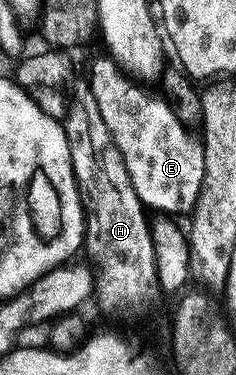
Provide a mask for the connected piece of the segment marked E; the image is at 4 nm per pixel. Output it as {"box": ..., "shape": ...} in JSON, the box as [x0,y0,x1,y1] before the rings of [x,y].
{"box":[88,55,204,215],"shape":[[[106,55],[96,58],[91,63],[88,84],[100,107],[100,115],[104,115],[104,123],[108,123],[108,131],[128,167],[128,175],[132,179],[134,190],[142,205],[149,210],[151,210],[150,208],[159,209],[157,212],[162,215],[189,214],[202,190],[204,159],[201,148],[197,142],[195,145],[193,139],[190,138],[193,136],[178,122],[174,112],[170,110],[169,104],[165,100],[157,101],[156,98],[149,97],[140,89],[142,87],[139,84],[130,80],[118,68],[118,64]]]}

